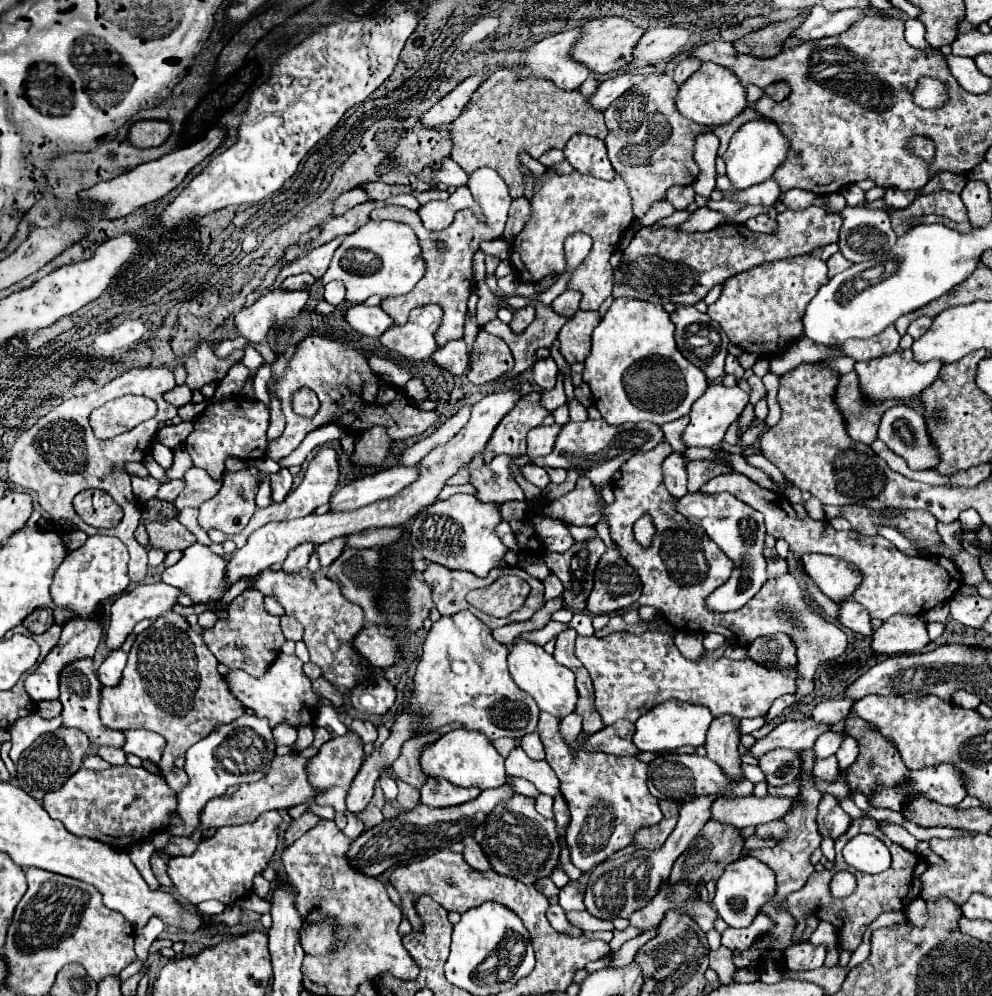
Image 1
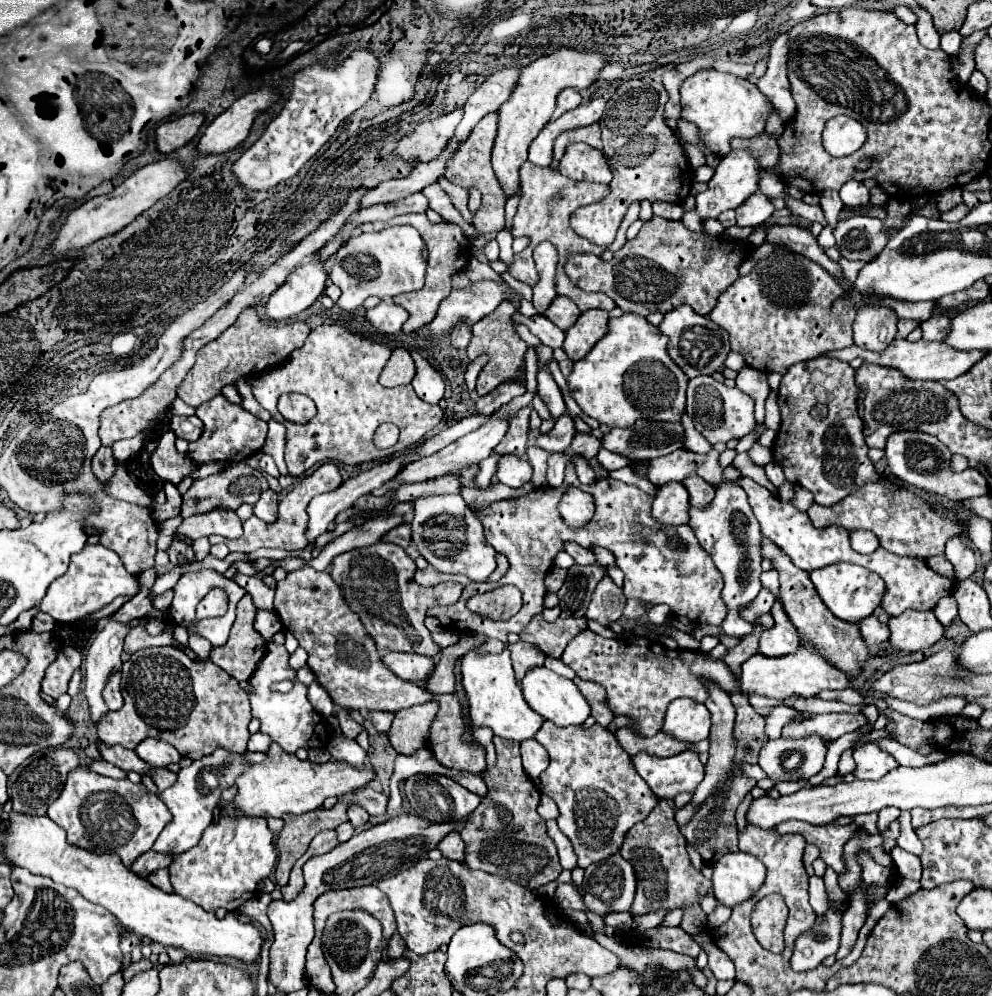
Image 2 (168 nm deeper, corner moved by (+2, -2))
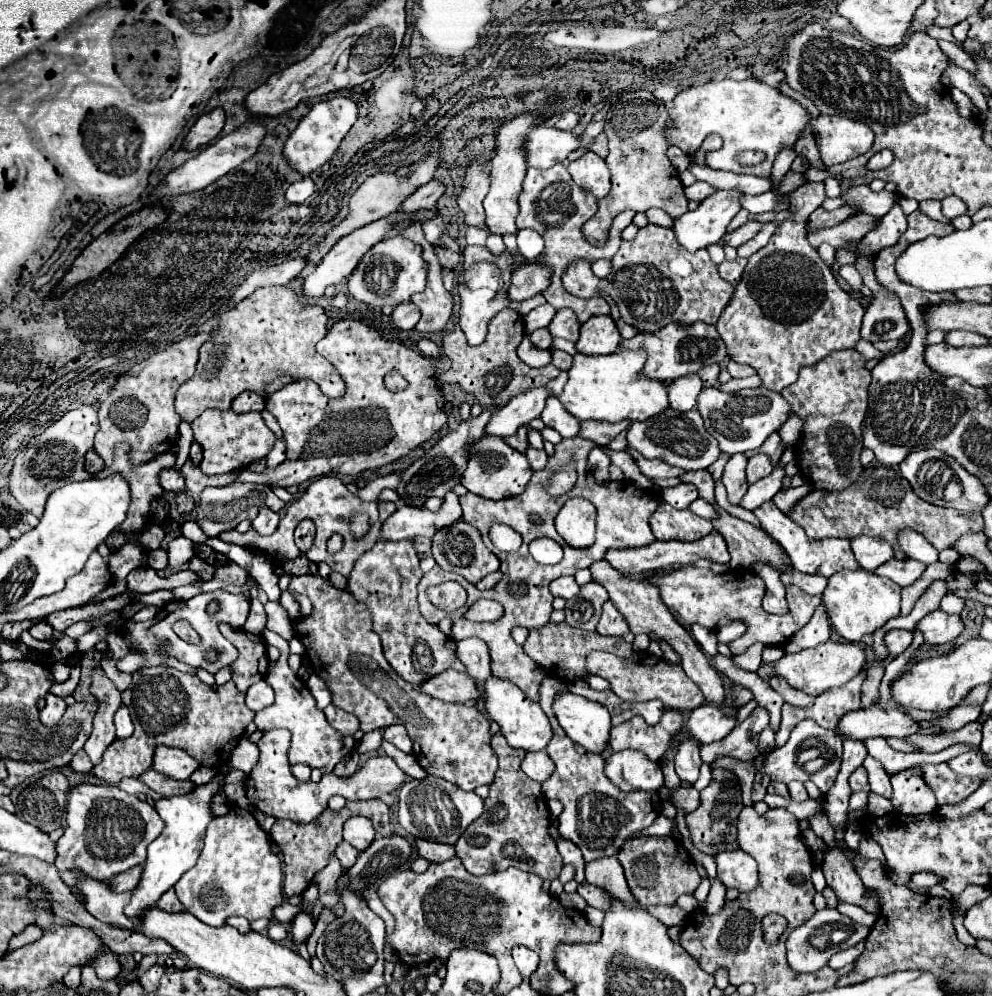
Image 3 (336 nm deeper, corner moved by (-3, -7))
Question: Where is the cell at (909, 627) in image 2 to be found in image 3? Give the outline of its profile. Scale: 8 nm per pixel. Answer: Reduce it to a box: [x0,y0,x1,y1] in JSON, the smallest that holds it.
[915,610,963,644]

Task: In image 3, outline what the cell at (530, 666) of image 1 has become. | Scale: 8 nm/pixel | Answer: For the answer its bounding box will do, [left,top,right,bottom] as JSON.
[553,692,611,752]

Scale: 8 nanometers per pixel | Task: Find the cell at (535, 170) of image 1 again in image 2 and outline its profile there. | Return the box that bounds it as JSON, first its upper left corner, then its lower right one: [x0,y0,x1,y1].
[492,49,606,197]

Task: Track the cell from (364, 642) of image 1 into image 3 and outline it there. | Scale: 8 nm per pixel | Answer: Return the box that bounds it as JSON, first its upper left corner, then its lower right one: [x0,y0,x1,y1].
[417,670,481,702]

